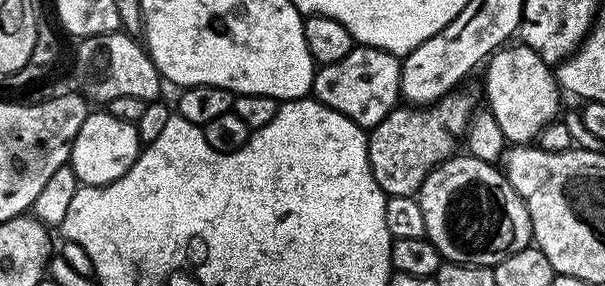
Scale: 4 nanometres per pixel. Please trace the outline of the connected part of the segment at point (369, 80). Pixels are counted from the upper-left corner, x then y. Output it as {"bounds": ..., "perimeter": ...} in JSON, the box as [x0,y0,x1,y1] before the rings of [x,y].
{"bounds":[311,46,401,130],"perimeter":[[[357,46],[350,54],[346,54],[346,58],[342,58],[342,62],[325,64],[315,69],[311,95],[326,107],[338,110],[338,114],[350,118],[359,128],[371,130],[401,103],[400,66],[401,61],[391,52],[383,52],[380,48]]]}

